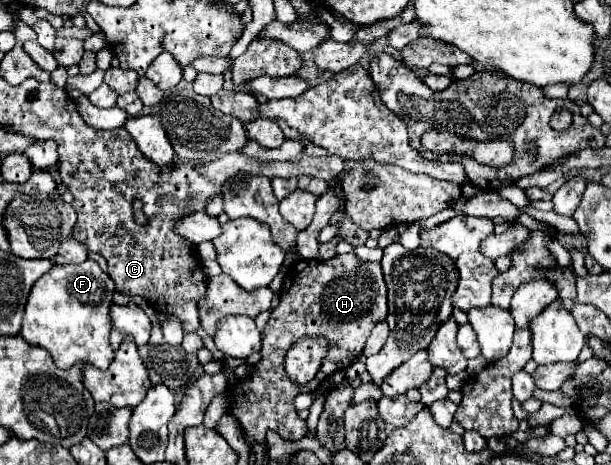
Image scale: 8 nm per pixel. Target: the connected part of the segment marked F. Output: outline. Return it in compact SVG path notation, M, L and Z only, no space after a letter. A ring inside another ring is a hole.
M94 260L82 264L64 264L46 272L32 286L20 336L34 344L46 348L58 368L70 368L78 362L92 364L100 370L106 370L114 358L110 348L110 304L114 294L112 278L100 270Z

